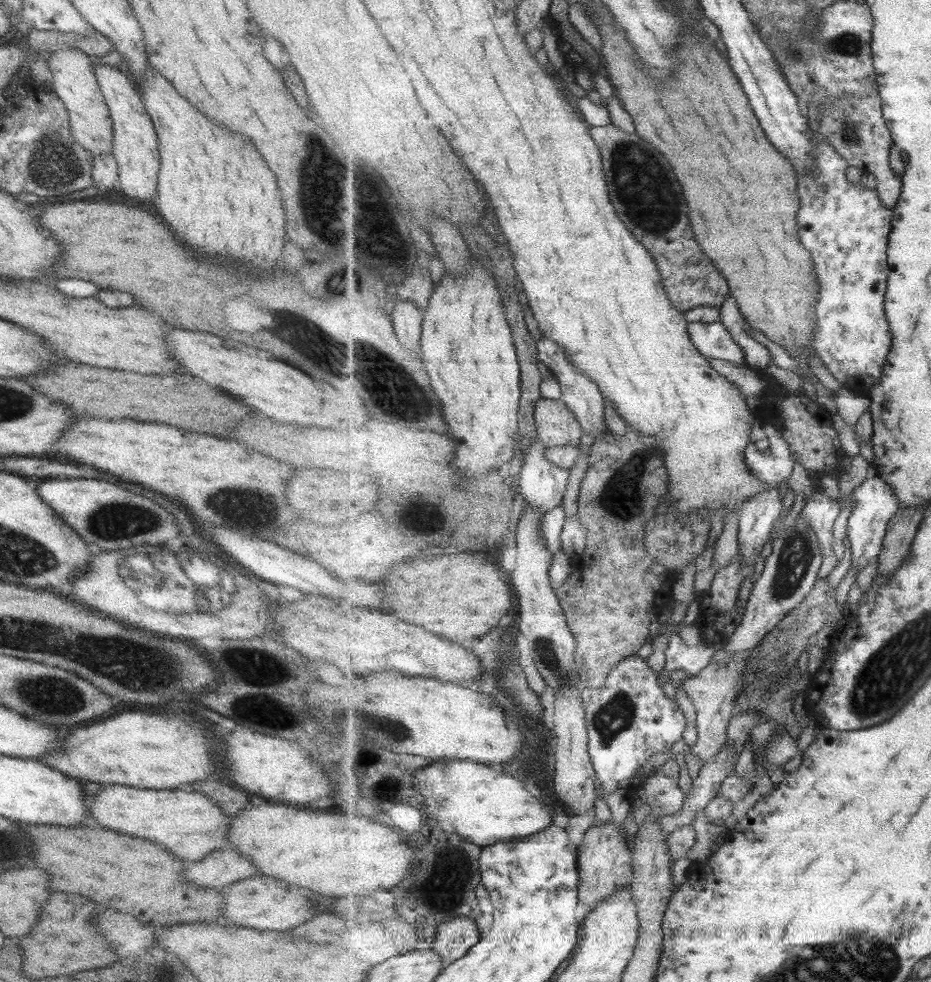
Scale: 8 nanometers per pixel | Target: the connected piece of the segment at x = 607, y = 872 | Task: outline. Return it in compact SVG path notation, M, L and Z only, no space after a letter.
M613 819L605 824L593 825L584 835L584 839L578 846L580 866L580 902L581 914L588 914L601 904L602 900L609 898L624 886L632 882L633 849L629 848L625 830L619 830L613 824Z

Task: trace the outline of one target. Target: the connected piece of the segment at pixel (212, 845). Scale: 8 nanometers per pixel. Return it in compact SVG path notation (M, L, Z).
M122 785L102 786L95 794L88 798L87 810L93 816L93 820L97 820L99 826L107 828L107 830L115 830L121 834L129 834L129 836L137 836L137 838L145 838L151 840L159 846L163 846L167 852L175 854L181 860L199 860L203 859L207 854L224 849L228 844L226 834L231 820L215 806L206 796L198 792L179 789L137 789L136 787Z

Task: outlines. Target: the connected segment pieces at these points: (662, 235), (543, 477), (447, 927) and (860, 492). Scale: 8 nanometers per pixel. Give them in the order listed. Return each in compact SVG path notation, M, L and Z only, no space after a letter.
M612 124L600 127L592 126L589 131L596 139L597 146L600 147L605 178L608 182L609 194L612 195L613 206L617 206L617 212L625 223L625 227L629 228L637 240L640 240L649 249L649 253L656 260L664 278L665 290L673 305L683 312L699 307L721 308L723 302L732 293L732 287L729 286L728 279L721 274L720 268L717 268L717 264L705 255L704 248L697 242L689 218L690 208L684 188L678 181L678 176L674 173L669 158L657 146L651 146L647 139L636 132L624 132Z
M534 440L528 450L516 487L528 508L549 513L557 508L567 492L569 470L554 464L546 457L546 444Z
M466 916L440 924L433 949L446 966L463 958L481 939L477 922Z
M869 474L865 480L852 491L854 509L847 522L847 535L852 551L851 565L861 572L881 554L884 538L889 530L890 520L899 513L900 506L895 491L881 477Z

